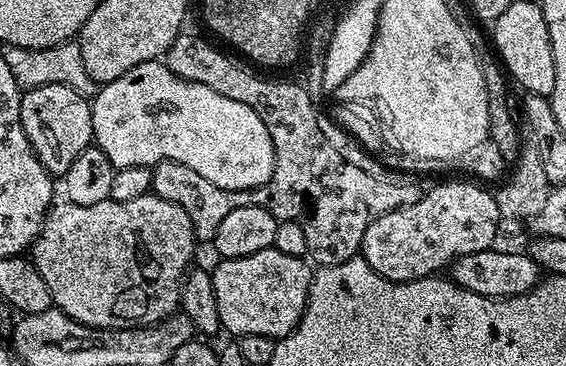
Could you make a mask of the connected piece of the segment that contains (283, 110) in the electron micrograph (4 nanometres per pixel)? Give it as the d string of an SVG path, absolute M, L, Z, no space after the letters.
M182 31L169 48L167 54L169 68L182 75L191 75L192 80L199 81L207 87L227 95L227 99L235 99L239 103L250 105L263 119L263 123L271 135L271 143L275 147L275 167L268 183L257 189L236 193L230 189L215 187L215 183L207 183L207 179L203 179L203 175L191 171L191 167L187 167L183 163L161 161L152 166L152 192L156 193L158 197L167 199L167 203L179 203L179 207L183 207L183 211L187 211L198 242L212 242L214 235L219 231L219 223L223 223L223 219L227 219L227 215L231 215L231 211L235 211L235 207L261 205L267 211L271 211L271 215L278 221L294 221L299 223L299 227L303 227L303 235L307 235L309 244L308 256L314 262L317 260L318 266L338 265L360 254L363 235L373 218L392 209L398 209L400 205L410 205L419 200L423 192L423 185L420 185L411 174L396 173L391 167L384 167L380 172L372 173L344 157L344 154L340 153L335 143L332 142L327 123L321 119L321 113L317 110L312 95L303 86L296 85L293 81L276 81L273 78L276 76L258 71L250 62L226 51L220 44L210 40L208 36L205 37L200 37L197 33Z

